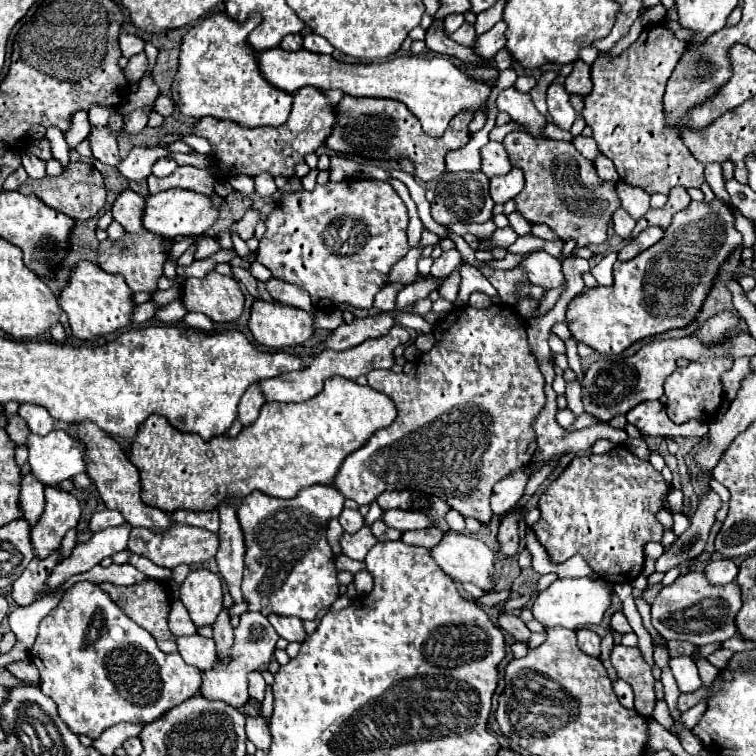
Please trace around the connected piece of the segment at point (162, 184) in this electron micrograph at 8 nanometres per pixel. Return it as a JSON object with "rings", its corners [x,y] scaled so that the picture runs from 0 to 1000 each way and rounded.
{"rings":[[[247,218],[247,221],[237,221],[231,229],[226,229],[224,234],[216,234],[216,237],[197,231],[194,245],[197,245],[197,255],[237,247],[237,250],[250,250],[250,253],[266,255],[266,258],[279,258],[284,237],[279,234],[279,229],[274,224],[261,224],[261,221]]]}

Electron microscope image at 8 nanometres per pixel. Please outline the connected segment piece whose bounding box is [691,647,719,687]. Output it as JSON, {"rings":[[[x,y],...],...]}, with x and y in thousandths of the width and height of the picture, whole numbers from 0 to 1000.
{"rings":[[[921,856],[914,869],[921,873],[921,880],[923,882],[925,893],[927,896],[930,906],[933,906],[933,909],[940,909],[943,901],[951,890],[951,886],[940,877],[938,877],[935,874],[935,870],[927,869],[925,864],[926,857]]]}

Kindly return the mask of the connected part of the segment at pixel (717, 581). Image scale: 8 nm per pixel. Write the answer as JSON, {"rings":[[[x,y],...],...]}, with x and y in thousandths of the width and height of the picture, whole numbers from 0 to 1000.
{"rings":[[[967,739],[938,742],[930,753],[930,761],[940,774],[962,774],[975,763],[975,747]]]}

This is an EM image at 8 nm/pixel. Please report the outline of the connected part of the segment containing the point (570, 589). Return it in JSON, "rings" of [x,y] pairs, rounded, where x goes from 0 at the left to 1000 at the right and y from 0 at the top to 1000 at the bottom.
{"rings":[[[737,766],[721,782],[716,782],[702,803],[705,816],[721,829],[747,829],[747,832],[769,832],[776,827],[787,827],[798,819],[798,811],[808,800],[808,784],[798,766]]]}

